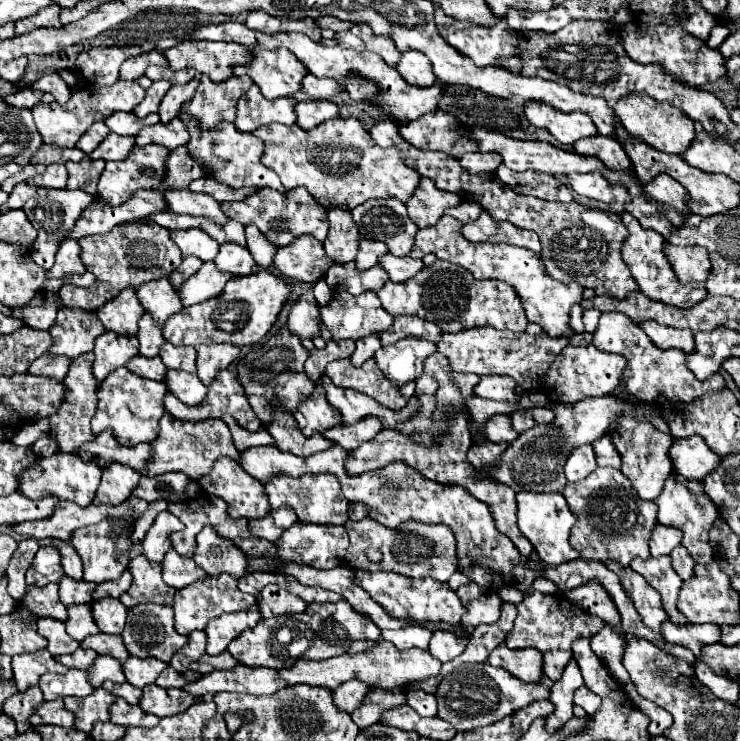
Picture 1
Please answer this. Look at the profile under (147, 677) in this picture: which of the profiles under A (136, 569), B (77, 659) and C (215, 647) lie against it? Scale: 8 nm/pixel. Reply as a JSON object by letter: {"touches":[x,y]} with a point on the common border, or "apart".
{"A":"apart","B":"apart","C":"apart"}

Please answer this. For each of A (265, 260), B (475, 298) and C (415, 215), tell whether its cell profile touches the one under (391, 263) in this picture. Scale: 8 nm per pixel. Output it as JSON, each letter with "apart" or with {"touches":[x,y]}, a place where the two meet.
{"A":"apart","B":{"touches":[406,279]},"C":"apart"}

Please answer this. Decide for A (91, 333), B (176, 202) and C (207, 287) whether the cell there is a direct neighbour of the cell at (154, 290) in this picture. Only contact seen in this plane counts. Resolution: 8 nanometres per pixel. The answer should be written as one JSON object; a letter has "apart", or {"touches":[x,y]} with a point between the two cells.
{"A":"apart","B":"apart","C":{"touches":[178,298]}}

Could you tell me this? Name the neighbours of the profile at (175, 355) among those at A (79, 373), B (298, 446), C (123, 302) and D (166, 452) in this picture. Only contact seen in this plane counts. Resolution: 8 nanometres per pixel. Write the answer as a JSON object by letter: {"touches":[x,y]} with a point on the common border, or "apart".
{"A":"apart","B":"apart","C":"apart","D":"apart"}

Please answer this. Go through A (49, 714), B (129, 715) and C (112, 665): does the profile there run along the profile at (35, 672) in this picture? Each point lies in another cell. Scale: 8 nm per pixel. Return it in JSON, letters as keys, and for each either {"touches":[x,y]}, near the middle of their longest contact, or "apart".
{"A":"apart","B":"apart","C":"apart"}

